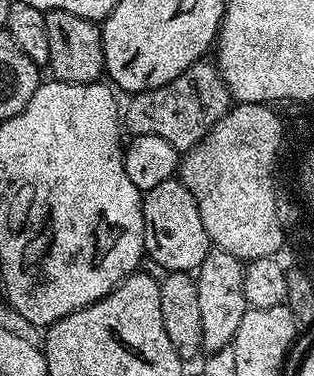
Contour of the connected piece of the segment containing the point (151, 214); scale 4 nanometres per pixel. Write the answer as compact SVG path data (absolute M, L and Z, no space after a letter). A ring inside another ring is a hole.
M180 179L159 182L150 192L144 193L141 209L143 210L143 226L145 227L144 255L149 256L165 268L166 273L192 273L200 268L203 258L211 251L209 235L203 230L203 218L199 218L199 206Z

